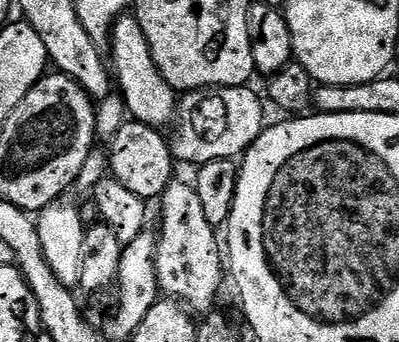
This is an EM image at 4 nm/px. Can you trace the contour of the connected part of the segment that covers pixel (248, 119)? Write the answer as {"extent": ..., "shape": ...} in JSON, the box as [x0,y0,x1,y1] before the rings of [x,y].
{"extent":[169,85,265,167],"shape":[[[234,85],[220,89],[193,89],[182,94],[177,105],[177,126],[179,130],[170,134],[169,144],[176,162],[188,161],[194,167],[208,165],[210,161],[230,161],[242,158],[247,149],[262,135],[265,122],[263,122],[264,98],[251,90],[251,87]]]}

